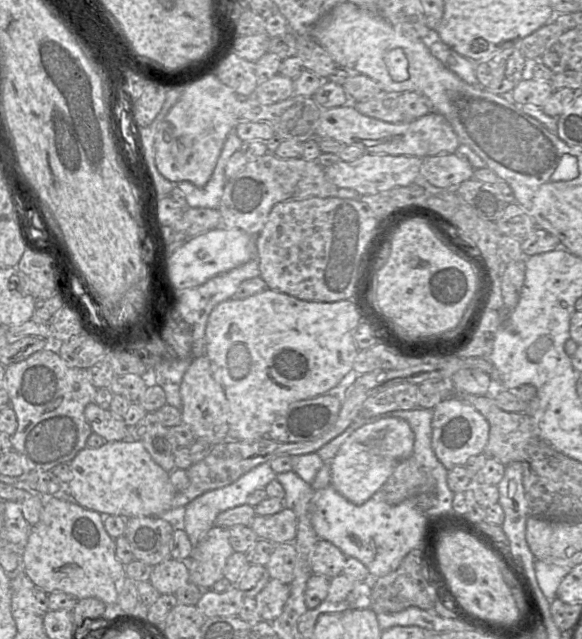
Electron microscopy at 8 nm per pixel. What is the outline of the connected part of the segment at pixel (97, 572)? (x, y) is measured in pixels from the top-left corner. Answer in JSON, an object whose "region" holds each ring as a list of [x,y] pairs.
{"region":[[[53,495],[50,497],[43,498],[44,504],[39,521],[34,526],[32,526],[28,541],[25,547],[22,549],[21,562],[24,573],[33,582],[37,589],[42,590],[47,594],[64,593],[71,595],[72,597],[78,600],[83,598],[94,597],[103,601],[106,605],[115,605],[117,602],[118,594],[120,592],[120,588],[122,588],[123,581],[127,576],[125,574],[125,565],[123,565],[116,556],[115,539],[107,533],[103,524],[104,517],[112,515],[101,515],[96,511],[86,509],[71,500],[68,496]]]}

